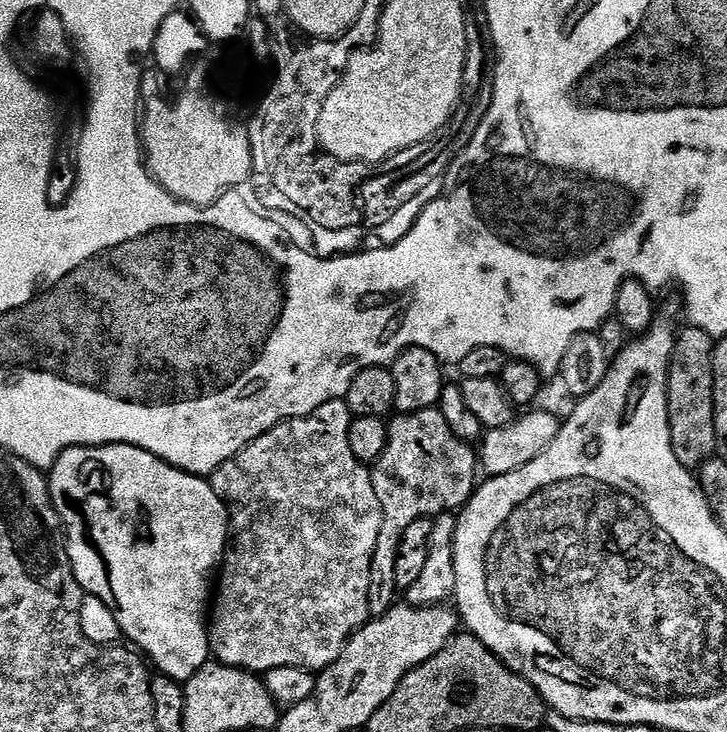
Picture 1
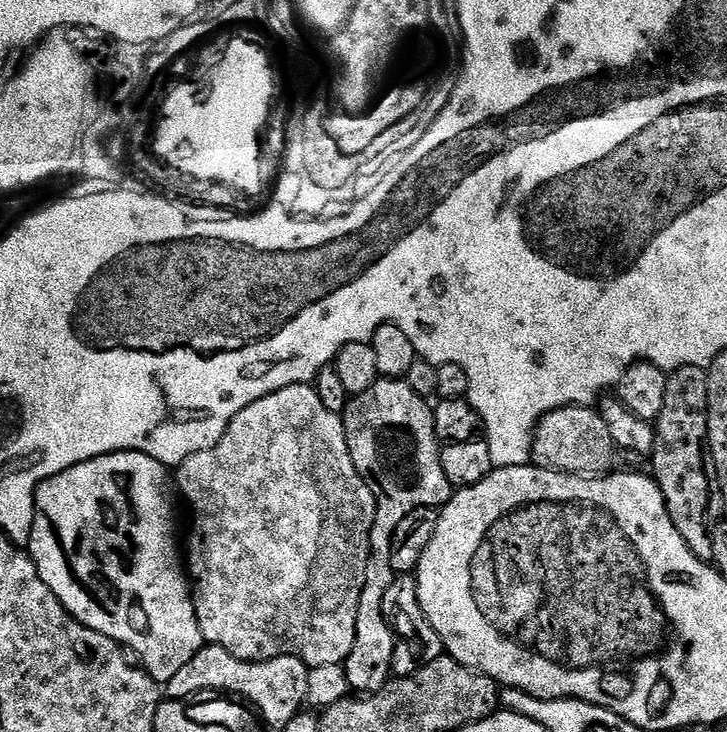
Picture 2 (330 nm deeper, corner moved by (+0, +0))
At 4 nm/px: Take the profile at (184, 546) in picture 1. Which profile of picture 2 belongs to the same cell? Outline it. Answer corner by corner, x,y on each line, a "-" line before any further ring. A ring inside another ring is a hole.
107,452
105,456
95,456
93,460
70,466
62,470
62,474
54,474
49,480
40,483
36,491
36,513
32,519
30,537
30,555
38,566
38,574
42,582
46,582
50,590
54,590
64,609
78,622
82,622
90,630
98,630
98,634
106,634
106,638
116,641
129,653
137,652
144,671
150,673
161,686
167,685
168,680
178,674
178,670
196,651
205,647
204,635
196,617
196,604
192,600
192,584
182,559
182,544
181,541
180,544
176,541
176,512
172,509
172,492
174,496
174,484
170,479
169,469
154,458
141,452

